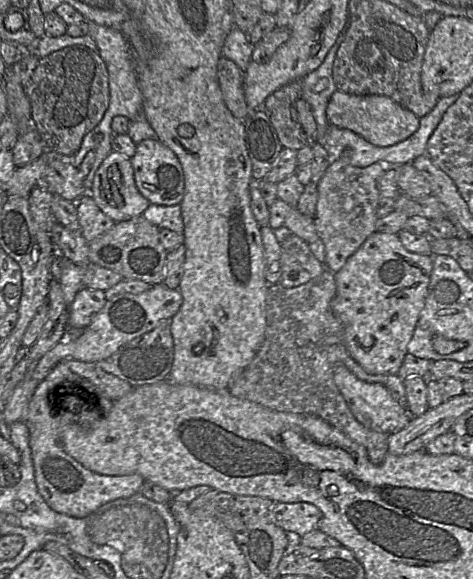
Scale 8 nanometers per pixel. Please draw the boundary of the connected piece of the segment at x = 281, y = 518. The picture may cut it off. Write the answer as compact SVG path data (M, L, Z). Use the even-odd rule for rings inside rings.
M307 502L275 503L270 508L270 519L286 533L295 532L299 536L319 528L322 512Z

